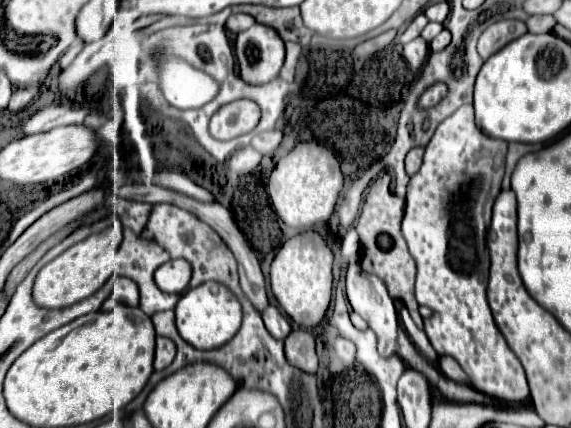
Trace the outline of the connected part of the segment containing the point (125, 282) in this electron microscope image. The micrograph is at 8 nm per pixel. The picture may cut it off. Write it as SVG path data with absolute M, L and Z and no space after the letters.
M113 276L111 278L110 296L121 303L127 304L127 306L137 306L139 304L139 288L131 278Z

